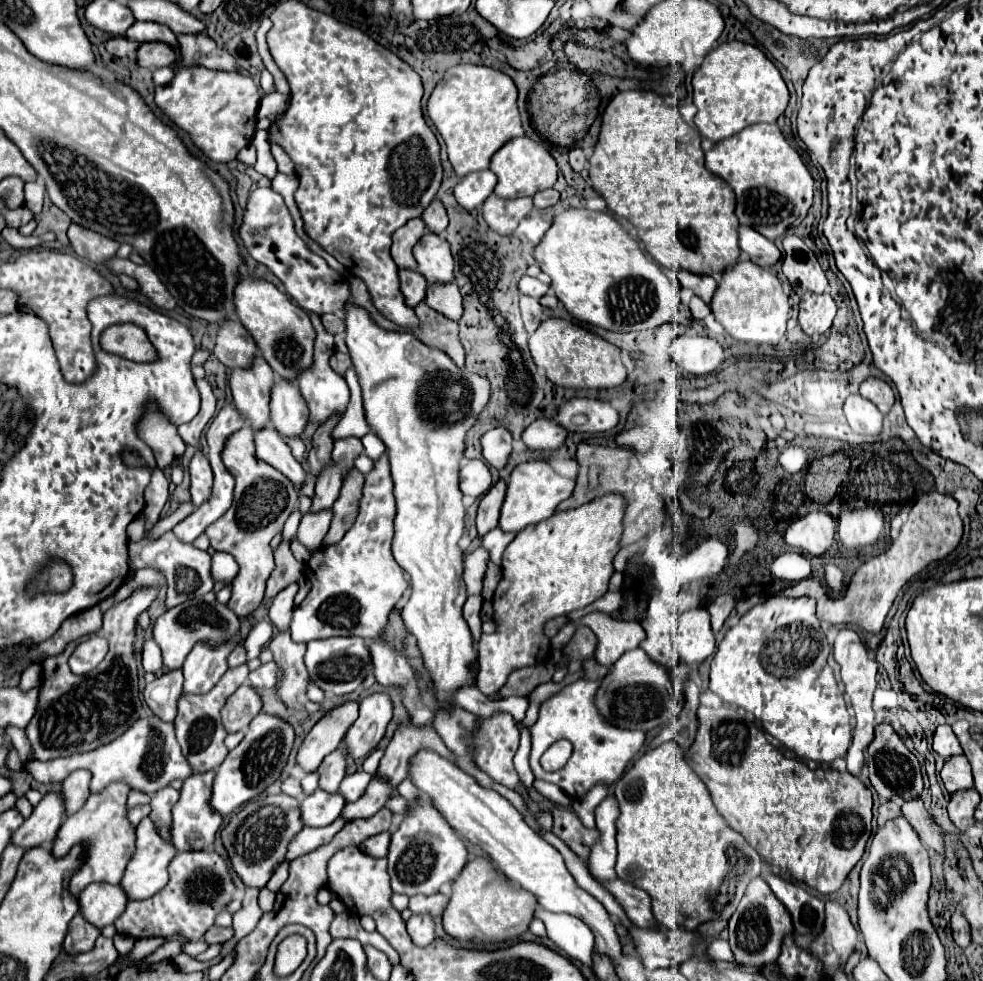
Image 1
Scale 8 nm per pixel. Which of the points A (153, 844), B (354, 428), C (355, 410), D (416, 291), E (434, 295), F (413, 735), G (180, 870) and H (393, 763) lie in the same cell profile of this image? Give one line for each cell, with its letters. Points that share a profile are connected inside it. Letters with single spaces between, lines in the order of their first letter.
A
B C
D
E
F H
G

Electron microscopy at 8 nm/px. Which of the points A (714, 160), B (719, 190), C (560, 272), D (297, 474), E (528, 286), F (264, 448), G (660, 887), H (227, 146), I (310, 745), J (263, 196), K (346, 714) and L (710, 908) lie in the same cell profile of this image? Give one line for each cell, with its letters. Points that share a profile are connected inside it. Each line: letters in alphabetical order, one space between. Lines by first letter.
A
B
C
D F
E
G L
H
I K
J

